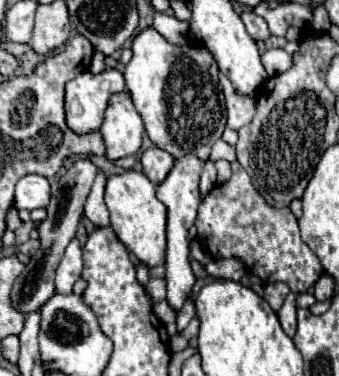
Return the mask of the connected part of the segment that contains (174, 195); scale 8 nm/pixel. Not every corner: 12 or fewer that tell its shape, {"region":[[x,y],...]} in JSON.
{"region":[[175,158],[157,198],[167,206],[167,302],[195,284],[187,232],[201,204],[205,160]]}

